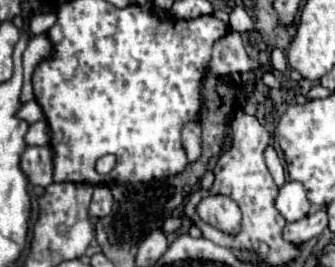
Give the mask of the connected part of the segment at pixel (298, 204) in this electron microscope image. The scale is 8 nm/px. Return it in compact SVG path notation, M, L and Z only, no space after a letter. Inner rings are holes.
M288 180L278 190L274 206L288 222L296 222L296 220L304 218L308 214L308 210L310 210L310 202L306 198L304 186L300 182L294 182L294 180Z

